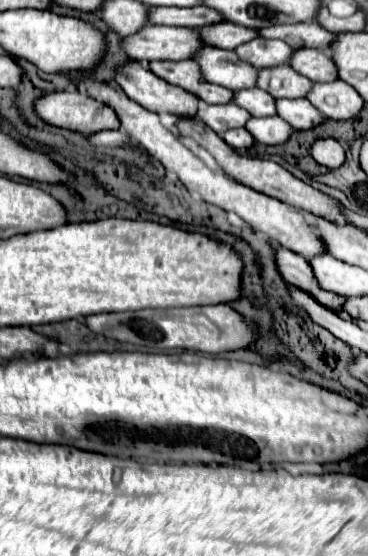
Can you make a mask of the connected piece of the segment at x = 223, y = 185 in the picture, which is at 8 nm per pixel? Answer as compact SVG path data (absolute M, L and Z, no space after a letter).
M84 78L84 80L82 80L82 90L84 90L86 94L90 94L92 98L98 98L98 100L102 100L104 104L112 106L112 108L116 110L120 122L122 122L122 130L124 130L134 142L138 142L140 146L144 146L144 148L148 150L148 154L152 154L166 170L174 172L192 196L198 196L198 198L202 198L204 202L214 204L214 206L218 206L218 208L222 208L222 210L226 210L226 212L236 212L236 214L238 214L246 224L250 224L256 232L266 234L270 240L278 242L280 246L284 246L284 248L288 248L288 250L292 250L292 252L296 252L296 254L300 254L300 256L304 256L304 258L314 258L316 254L326 254L326 252L328 252L328 250L324 248L326 244L324 244L324 240L322 240L318 228L316 228L314 224L310 224L308 218L306 218L300 210L296 210L296 208L292 208L292 206L288 206L288 204L284 204L284 202L280 202L280 200L276 200L276 198L270 198L270 196L266 196L266 194L262 194L262 192L256 192L256 190L248 188L248 186L242 186L238 181L231 181L224 173L210 170L210 167L204 164L200 158L196 158L196 156L178 140L178 136L176 136L174 132L170 132L168 128L164 128L164 126L160 124L158 114L154 114L154 112L150 112L150 110L144 110L144 108L138 106L134 100L120 96L112 86L100 84L100 82L92 80L92 78Z

